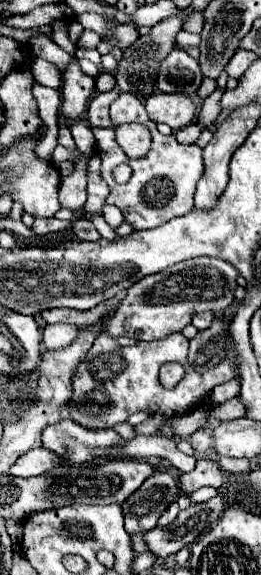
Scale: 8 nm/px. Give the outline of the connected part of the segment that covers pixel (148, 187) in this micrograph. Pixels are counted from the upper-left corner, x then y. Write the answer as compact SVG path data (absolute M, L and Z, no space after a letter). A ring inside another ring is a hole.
M129 93L119 95L111 103L111 121L113 121L113 125L131 123L131 121L147 125L151 131L153 143L151 143L151 151L143 159L129 159L117 145L113 127L109 127L109 129L91 127L93 135L97 139L97 151L101 157L101 175L107 181L107 185L111 187L107 203L117 205L123 211L125 221L131 223L135 229L153 229L153 227L167 223L173 217L187 215L193 209L195 185L197 185L199 177L203 177L203 147L199 147L195 143L183 145L183 143L175 141L173 135L161 135L157 131L155 123L147 117L143 101L139 101L137 97L133 97ZM121 163L127 163L133 169L133 177L125 185L119 185L113 179L113 169Z

